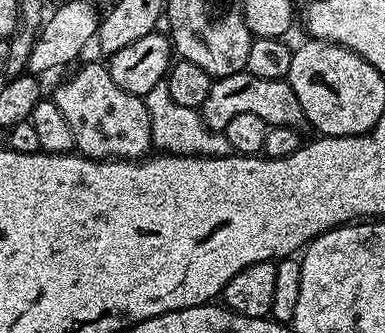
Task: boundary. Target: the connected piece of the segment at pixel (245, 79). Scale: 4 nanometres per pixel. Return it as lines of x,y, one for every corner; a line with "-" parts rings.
247,69
238,73
230,73
230,77
215,80
202,108
206,125
210,129
222,132
226,129
228,119
238,117
238,113
255,113
257,117
262,117
267,121
269,127
300,129
306,123
302,113
302,105
298,102
294,89
288,84
287,78
254,77

